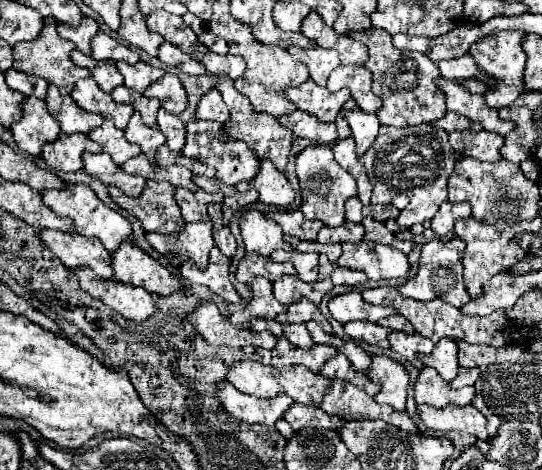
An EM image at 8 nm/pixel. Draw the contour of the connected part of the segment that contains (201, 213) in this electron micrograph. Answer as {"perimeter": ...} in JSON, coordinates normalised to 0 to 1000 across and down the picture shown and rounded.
{"perimeter":[[[327,402],[323,406],[323,428],[338,453],[338,466],[345,474],[356,470],[378,470],[386,466],[382,457],[382,436],[386,432],[408,432],[411,428],[411,411],[378,411],[371,402],[363,406],[349,406],[349,402]]]}

